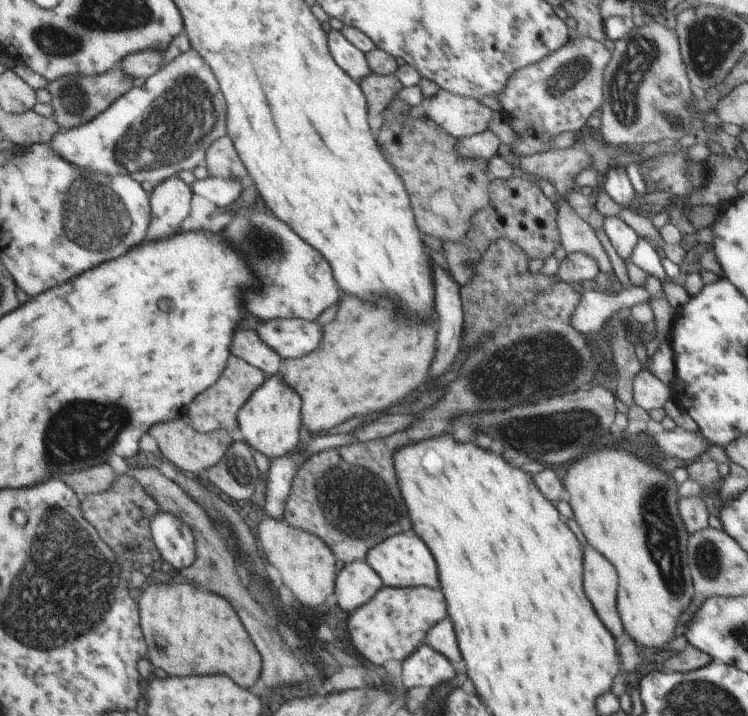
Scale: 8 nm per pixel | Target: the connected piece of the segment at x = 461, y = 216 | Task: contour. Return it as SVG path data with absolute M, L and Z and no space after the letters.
M392 99L382 116L384 122L378 144L410 192L410 202L420 232L424 230L440 240L446 236L450 243L461 242L472 228L471 216L489 205L491 178L486 172L486 160L482 157L461 157L457 151L456 137L438 130L432 122L425 121L419 107L412 107L401 99Z

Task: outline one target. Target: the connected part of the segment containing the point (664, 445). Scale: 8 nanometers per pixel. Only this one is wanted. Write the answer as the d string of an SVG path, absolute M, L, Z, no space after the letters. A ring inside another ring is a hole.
M682 430L664 431L661 434L652 434L654 441L664 454L676 456L689 463L704 456L709 456L707 450L712 446L700 432Z

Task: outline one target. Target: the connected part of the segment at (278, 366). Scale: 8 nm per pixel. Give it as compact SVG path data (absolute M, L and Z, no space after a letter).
M238 330L232 338L230 352L259 368L264 374L276 375L282 371L281 356L266 346L254 330Z

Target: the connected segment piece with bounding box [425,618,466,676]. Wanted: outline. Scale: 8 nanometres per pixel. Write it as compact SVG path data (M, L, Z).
M448 618L435 624L428 631L428 634L425 636L425 642L436 652L440 652L442 656L446 656L458 674L462 674L462 676L466 674L466 666L464 666L460 650L458 650L456 634L454 634L454 628L452 628L452 624L450 624Z

